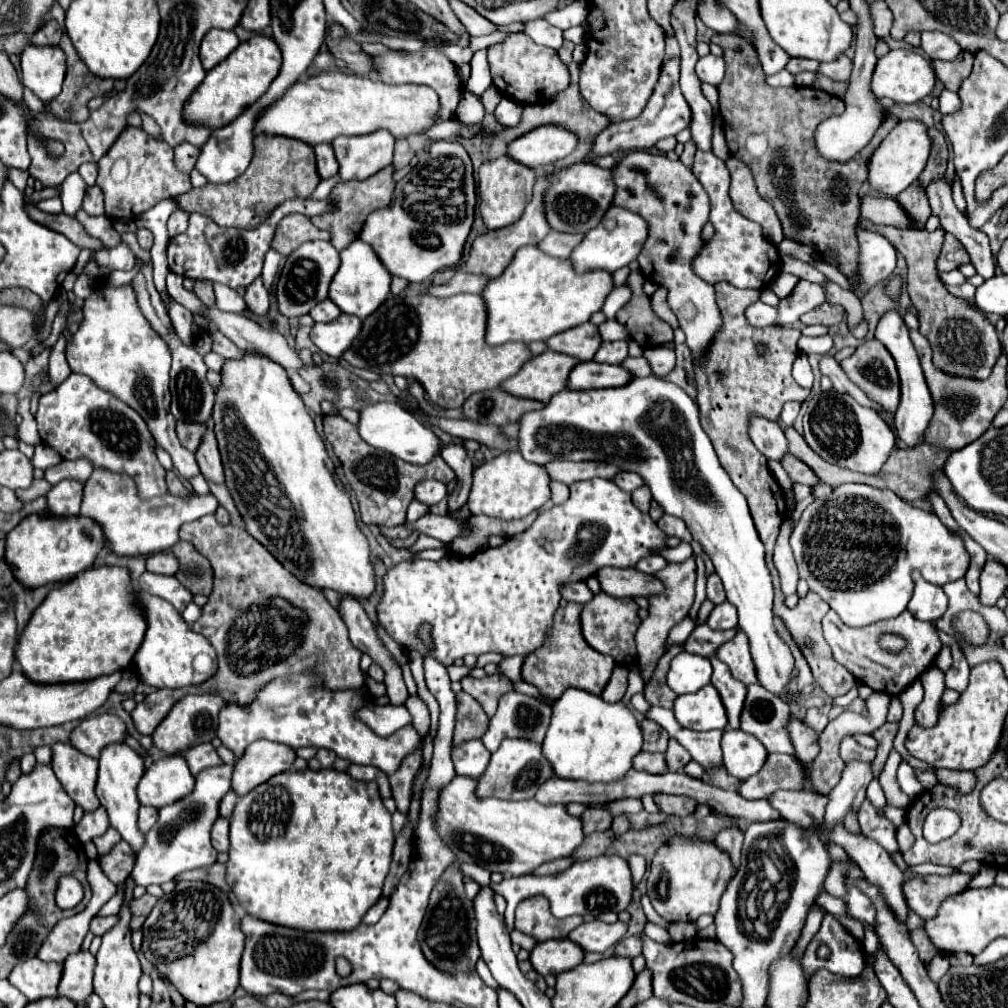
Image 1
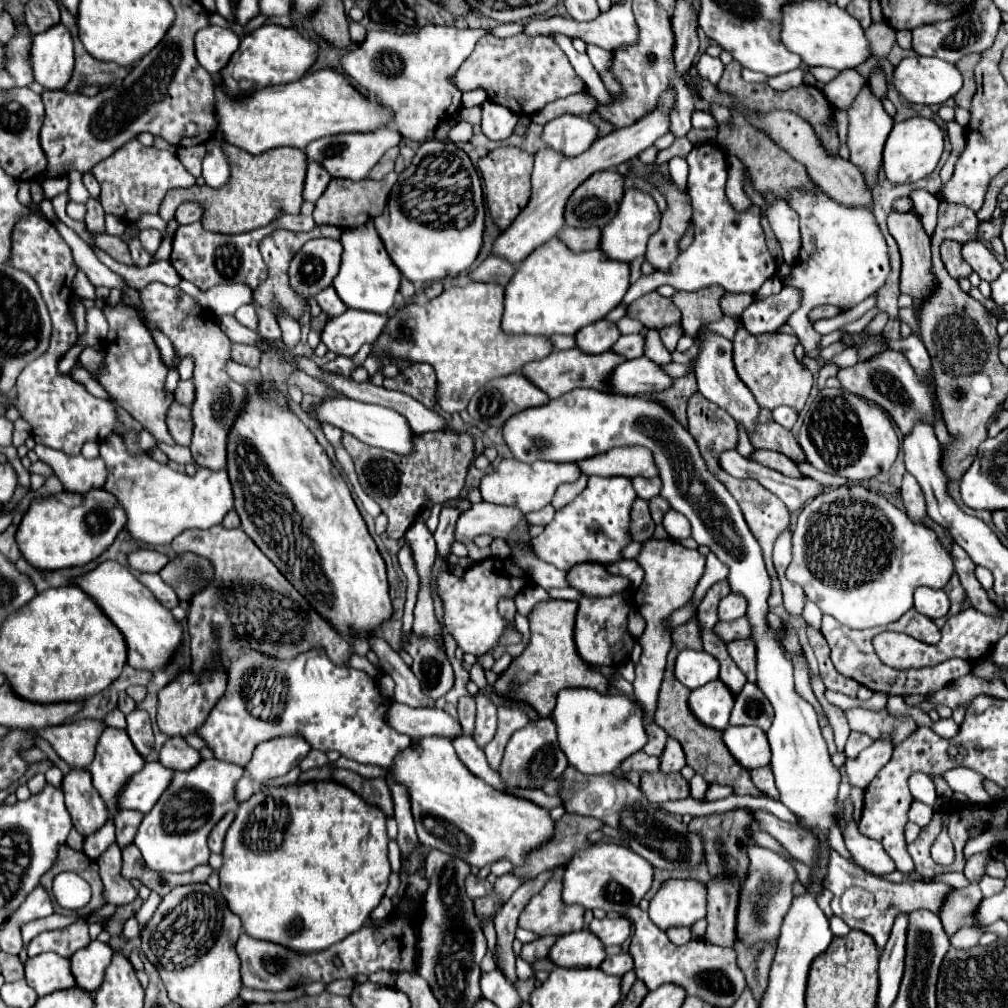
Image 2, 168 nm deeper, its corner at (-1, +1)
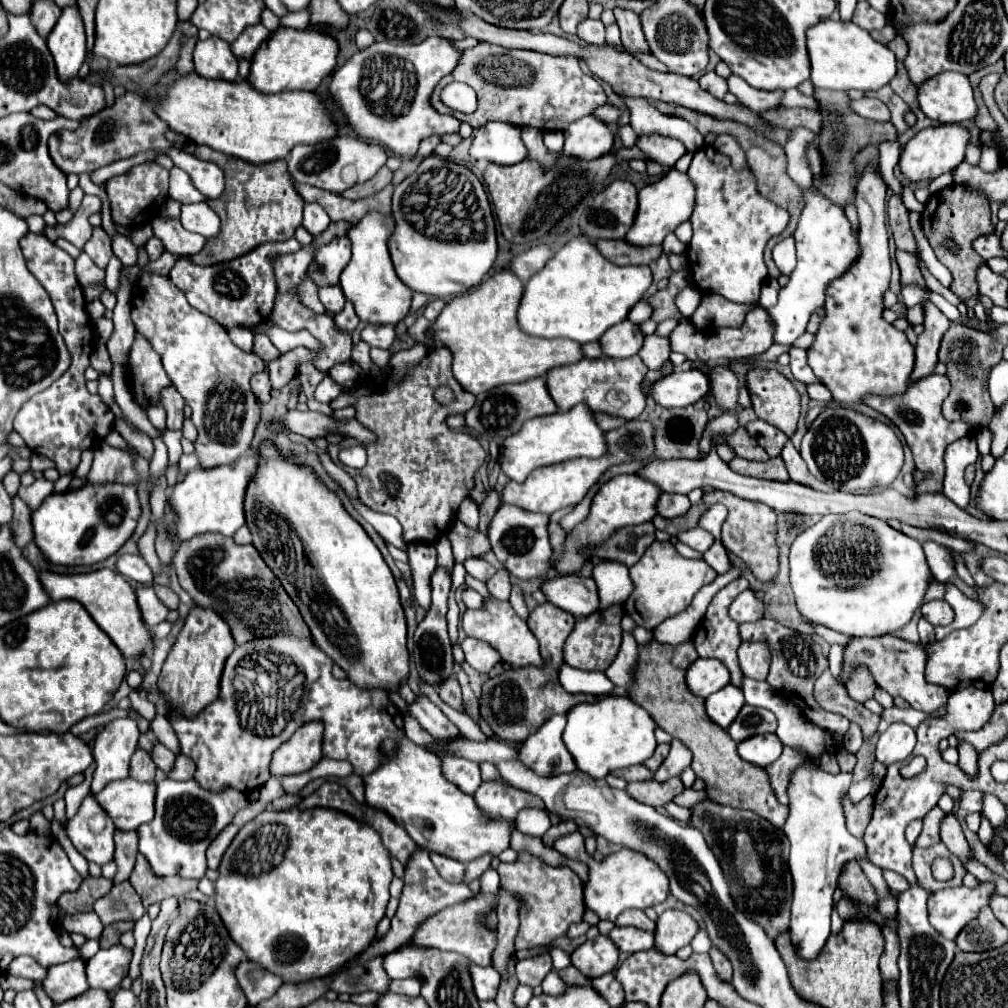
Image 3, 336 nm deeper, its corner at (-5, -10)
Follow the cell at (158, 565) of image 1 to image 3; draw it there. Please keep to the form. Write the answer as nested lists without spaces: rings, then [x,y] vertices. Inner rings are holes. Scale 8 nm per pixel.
[[[123,554],[123,556],[117,560],[117,570],[119,570],[125,578],[131,578],[133,582],[139,582],[139,584],[153,582],[153,572],[151,572],[151,568],[147,566],[147,562],[145,562],[141,556]]]

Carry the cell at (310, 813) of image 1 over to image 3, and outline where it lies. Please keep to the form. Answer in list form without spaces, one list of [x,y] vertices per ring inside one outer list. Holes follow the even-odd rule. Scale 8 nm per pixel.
[[[311,808],[311,810],[291,810],[291,812],[263,812],[249,824],[245,824],[231,846],[227,848],[221,866],[219,866],[219,878],[215,882],[215,910],[219,910],[219,916],[229,932],[229,936],[239,944],[247,956],[247,960],[259,964],[267,972],[279,976],[283,982],[307,982],[315,978],[327,978],[333,976],[339,968],[349,964],[363,948],[371,944],[375,938],[375,930],[379,920],[385,916],[385,908],[389,902],[389,884],[393,880],[391,870],[391,858],[389,852],[383,848],[383,842],[379,840],[379,834],[357,822],[351,816],[345,816],[343,812],[335,812],[329,808]]]

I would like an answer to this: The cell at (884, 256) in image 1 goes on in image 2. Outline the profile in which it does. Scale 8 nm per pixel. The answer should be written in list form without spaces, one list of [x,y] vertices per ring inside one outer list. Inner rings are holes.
[[[819,187],[813,191],[793,191],[787,203],[799,213],[801,219],[801,253],[791,269],[791,279],[785,281],[785,285],[797,287],[803,293],[801,307],[789,317],[787,323],[805,347],[807,357],[819,359],[822,336],[814,330],[805,315],[813,307],[825,303],[851,309],[875,295],[885,285],[891,271],[889,247],[873,211],[865,207],[839,205]]]

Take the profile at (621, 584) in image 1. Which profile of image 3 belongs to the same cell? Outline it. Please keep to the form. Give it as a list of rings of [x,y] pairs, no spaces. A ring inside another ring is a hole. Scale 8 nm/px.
[[[575,574],[557,576],[557,578],[543,580],[541,590],[547,602],[573,614],[575,618],[583,618],[597,612],[599,596],[593,578],[575,576]]]

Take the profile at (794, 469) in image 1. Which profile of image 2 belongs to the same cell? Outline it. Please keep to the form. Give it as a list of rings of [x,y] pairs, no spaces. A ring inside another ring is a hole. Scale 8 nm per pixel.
[[[759,449],[759,451],[753,453],[753,459],[759,461],[761,465],[773,469],[773,471],[779,471],[779,473],[787,475],[787,477],[805,477],[805,475],[799,471],[797,463],[791,461],[791,459],[789,459],[787,455],[783,455],[783,453],[777,453],[777,451],[763,451],[763,449]]]

